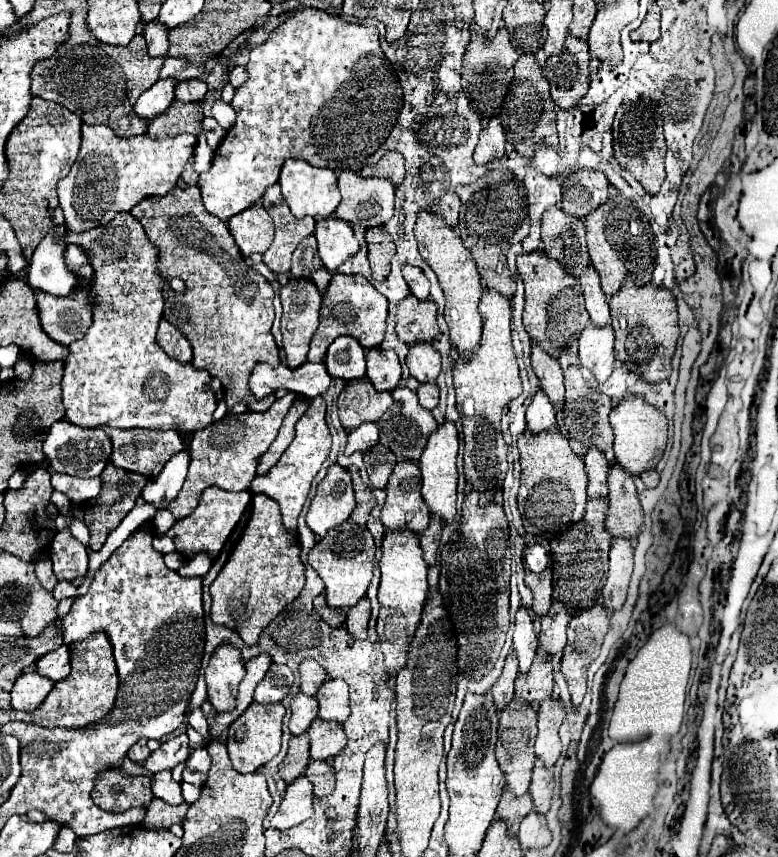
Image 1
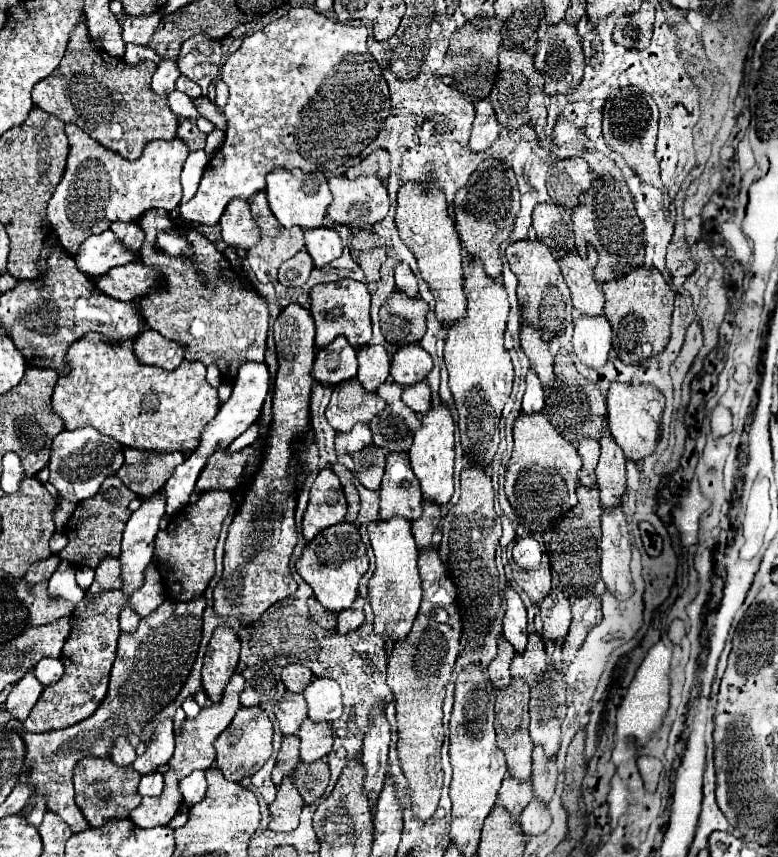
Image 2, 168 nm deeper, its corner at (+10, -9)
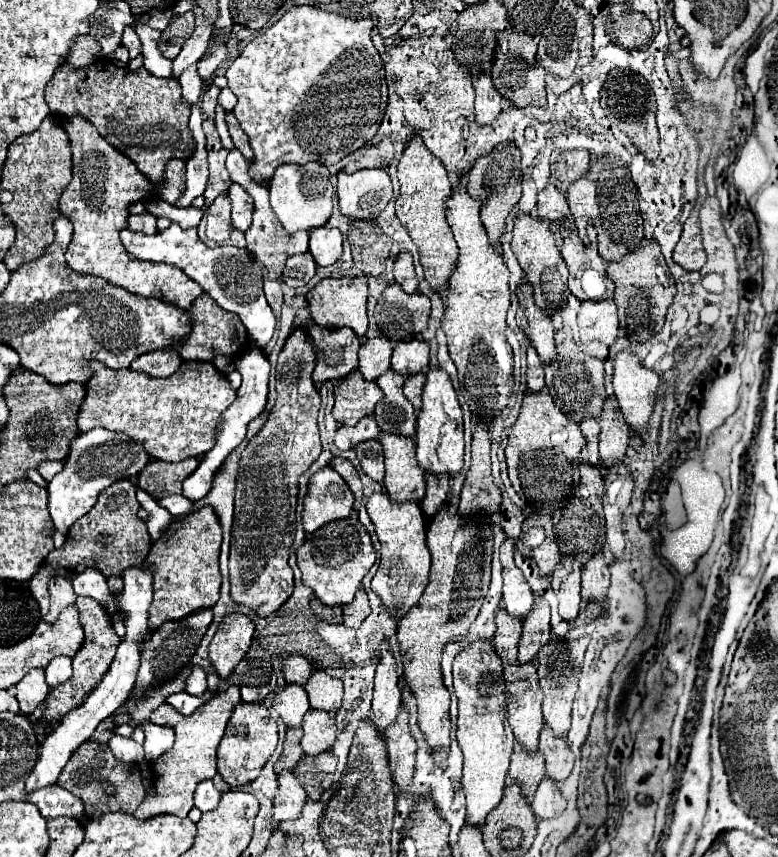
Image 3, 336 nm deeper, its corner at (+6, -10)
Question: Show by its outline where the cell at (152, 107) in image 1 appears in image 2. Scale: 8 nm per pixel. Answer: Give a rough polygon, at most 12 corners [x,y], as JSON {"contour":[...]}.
{"contour":[[176,58],[162,60],[152,76],[156,94],[170,94],[180,76]]}

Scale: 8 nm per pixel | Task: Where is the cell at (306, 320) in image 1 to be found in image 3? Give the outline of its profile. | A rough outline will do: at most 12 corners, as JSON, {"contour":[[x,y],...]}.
{"contour":[[304,327],[240,457],[230,597],[258,617],[294,591],[298,479],[322,451]]}

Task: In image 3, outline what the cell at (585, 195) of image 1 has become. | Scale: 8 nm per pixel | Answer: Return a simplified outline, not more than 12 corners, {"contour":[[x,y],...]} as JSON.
{"contour":[[586,149],[554,151],[550,181],[566,193],[586,175]]}

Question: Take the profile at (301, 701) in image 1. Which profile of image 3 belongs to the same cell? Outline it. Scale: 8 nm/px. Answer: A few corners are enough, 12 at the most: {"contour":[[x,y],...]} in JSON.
{"contour":[[286,685],[274,709],[288,727],[300,727],[310,711],[304,687]]}

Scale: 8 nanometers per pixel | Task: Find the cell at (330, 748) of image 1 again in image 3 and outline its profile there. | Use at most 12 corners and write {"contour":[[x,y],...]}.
{"contour":[[310,709],[302,749],[320,755],[336,741],[334,717]]}

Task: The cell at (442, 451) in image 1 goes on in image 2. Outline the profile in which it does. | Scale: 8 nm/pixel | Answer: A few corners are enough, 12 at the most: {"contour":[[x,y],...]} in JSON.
{"contour":[[434,400],[408,452],[426,500],[454,492],[454,422]]}

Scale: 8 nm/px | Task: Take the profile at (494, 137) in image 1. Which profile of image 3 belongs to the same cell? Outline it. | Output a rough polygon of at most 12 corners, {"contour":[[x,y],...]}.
{"contour":[[488,73],[478,77],[476,125],[492,125],[502,111]]}

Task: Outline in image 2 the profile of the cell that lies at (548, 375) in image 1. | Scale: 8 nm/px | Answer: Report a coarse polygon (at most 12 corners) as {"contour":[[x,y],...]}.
{"contour":[[534,326],[520,328],[522,350],[544,386],[554,380],[552,354]]}

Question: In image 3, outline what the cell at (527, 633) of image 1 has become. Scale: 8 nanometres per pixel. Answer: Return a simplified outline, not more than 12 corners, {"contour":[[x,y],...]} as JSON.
{"contour":[[514,541],[500,547],[502,597],[508,615],[524,621],[534,605],[522,571]]}

